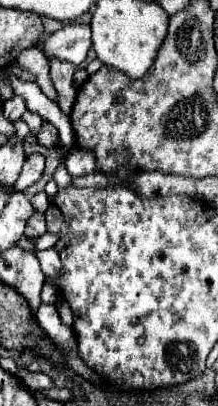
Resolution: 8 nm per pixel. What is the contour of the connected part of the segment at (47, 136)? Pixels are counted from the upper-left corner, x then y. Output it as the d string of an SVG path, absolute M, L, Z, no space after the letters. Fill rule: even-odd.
M43 123L43 129L39 133L39 143L45 145L45 147L51 147L51 149L57 149L59 147L59 137L57 137L57 129L51 125L51 123Z

